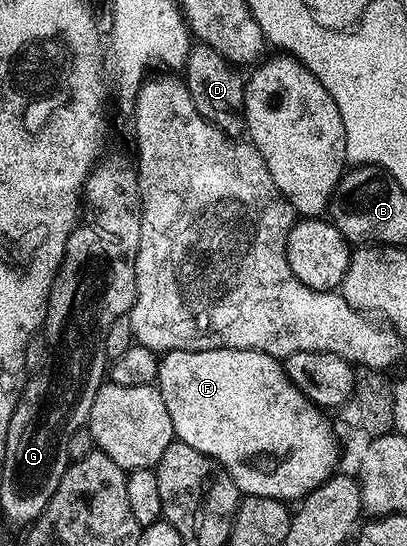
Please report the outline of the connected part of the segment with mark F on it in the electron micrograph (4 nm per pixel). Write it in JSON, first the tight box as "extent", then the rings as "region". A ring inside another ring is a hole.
{"extent":[156,349,338,502],"region":[[[172,349],[158,362],[156,387],[162,392],[168,415],[172,415],[175,438],[218,462],[236,483],[239,494],[297,502],[320,488],[338,469],[338,441],[326,418],[329,416],[292,384],[277,357],[251,349],[209,349],[195,353]]]}

